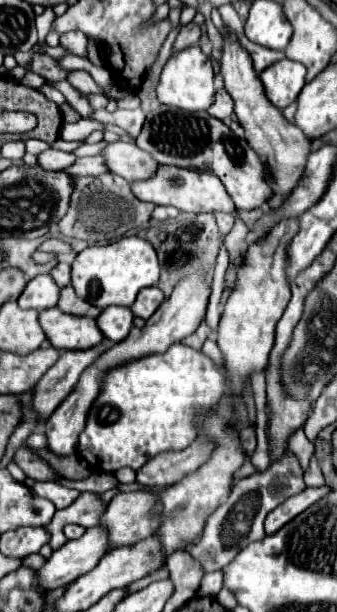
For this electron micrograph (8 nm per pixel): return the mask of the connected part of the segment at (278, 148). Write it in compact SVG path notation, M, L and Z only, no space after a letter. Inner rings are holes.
M229 34L229 38L223 44L221 74L225 80L225 90L233 98L237 120L245 130L245 140L261 156L263 168L267 168L267 184L271 184L273 190L273 196L267 202L267 206L279 204L279 200L283 200L283 196L287 196L287 192L295 188L295 180L303 176L303 164L307 164L307 156L311 154L311 140L307 140L307 136L299 132L299 126L289 122L281 114L281 110L267 100L263 84L253 70L251 56L237 44L235 34Z

